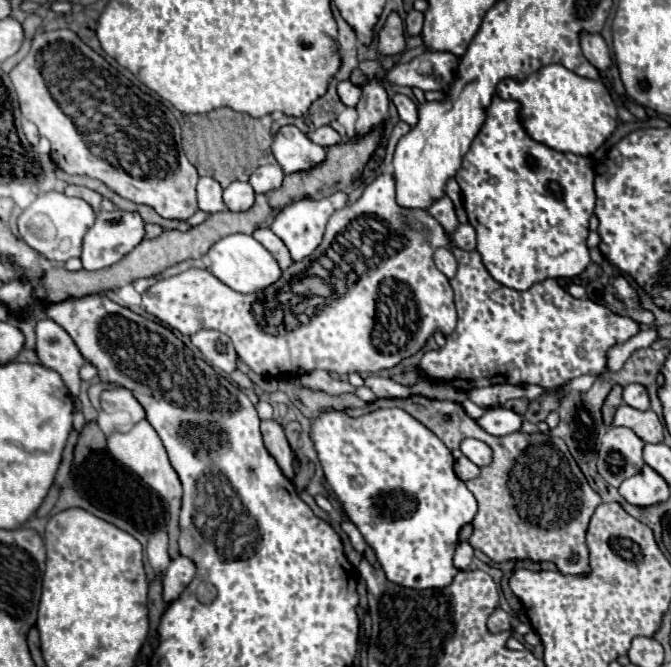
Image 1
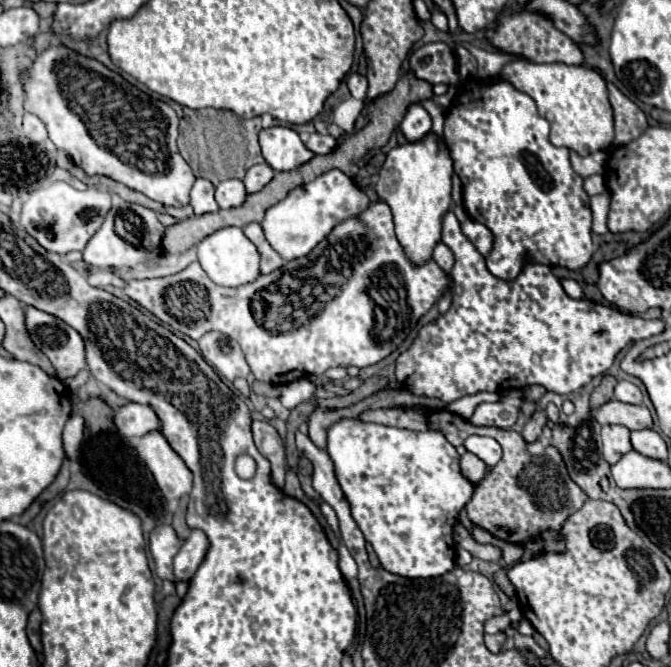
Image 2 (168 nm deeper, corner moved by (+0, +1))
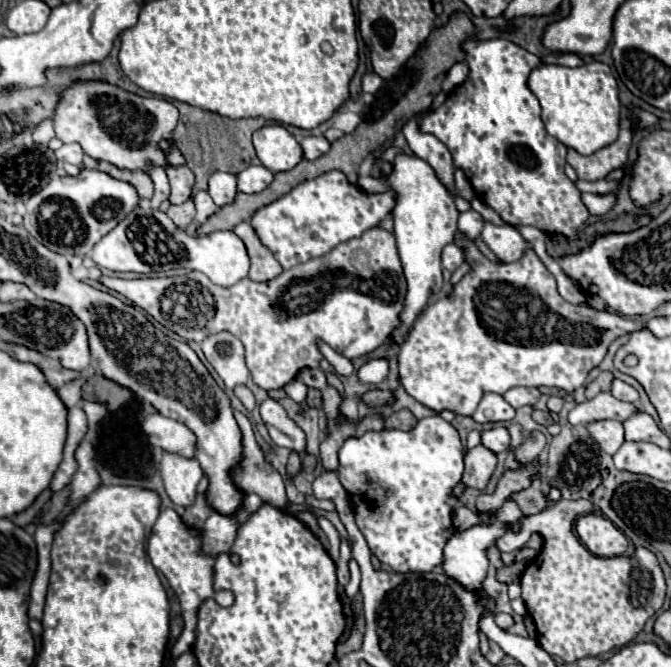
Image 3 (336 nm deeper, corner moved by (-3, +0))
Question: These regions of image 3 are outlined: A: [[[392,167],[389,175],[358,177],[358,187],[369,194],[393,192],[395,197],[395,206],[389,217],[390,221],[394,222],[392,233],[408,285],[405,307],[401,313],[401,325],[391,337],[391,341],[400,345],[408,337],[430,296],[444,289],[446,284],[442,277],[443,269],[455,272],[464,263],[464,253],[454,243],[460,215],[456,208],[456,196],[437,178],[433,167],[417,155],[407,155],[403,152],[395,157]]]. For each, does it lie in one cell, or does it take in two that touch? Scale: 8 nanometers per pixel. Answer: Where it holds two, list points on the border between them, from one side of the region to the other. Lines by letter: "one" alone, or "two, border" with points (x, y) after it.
A: two, border (453, 243), (449, 242), (441, 250), (441, 265), (444, 268)

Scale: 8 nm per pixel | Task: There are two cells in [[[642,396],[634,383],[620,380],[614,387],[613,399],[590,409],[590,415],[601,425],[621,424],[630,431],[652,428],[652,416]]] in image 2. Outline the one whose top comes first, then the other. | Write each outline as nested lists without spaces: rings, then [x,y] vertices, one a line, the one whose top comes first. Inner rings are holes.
[[[620,380],[614,387],[613,399],[618,400],[619,402],[634,405],[642,404],[642,396],[643,393],[640,392],[640,389],[638,389],[634,383],[627,380]]]
[[[611,399],[590,409],[590,415],[601,425],[621,424],[630,431],[653,427],[652,416],[644,403],[634,405]]]

